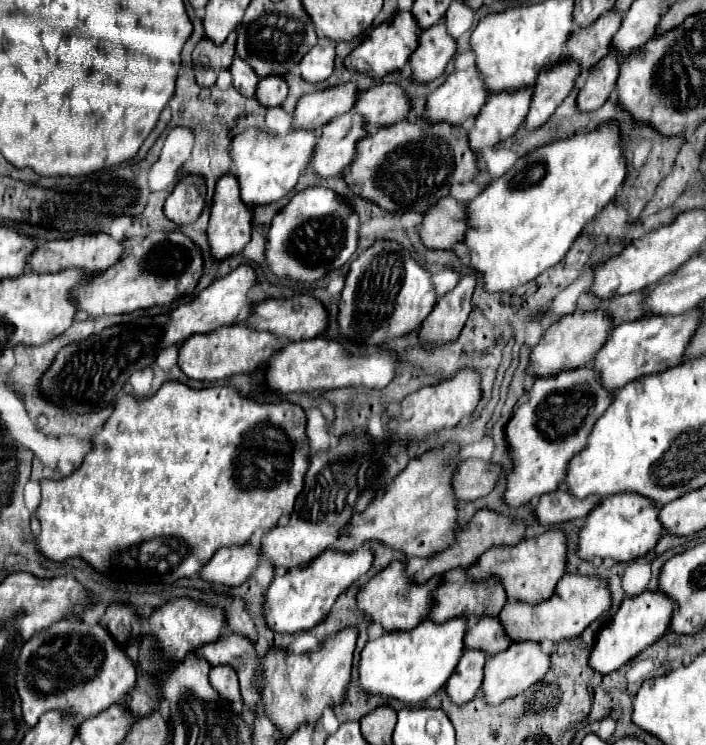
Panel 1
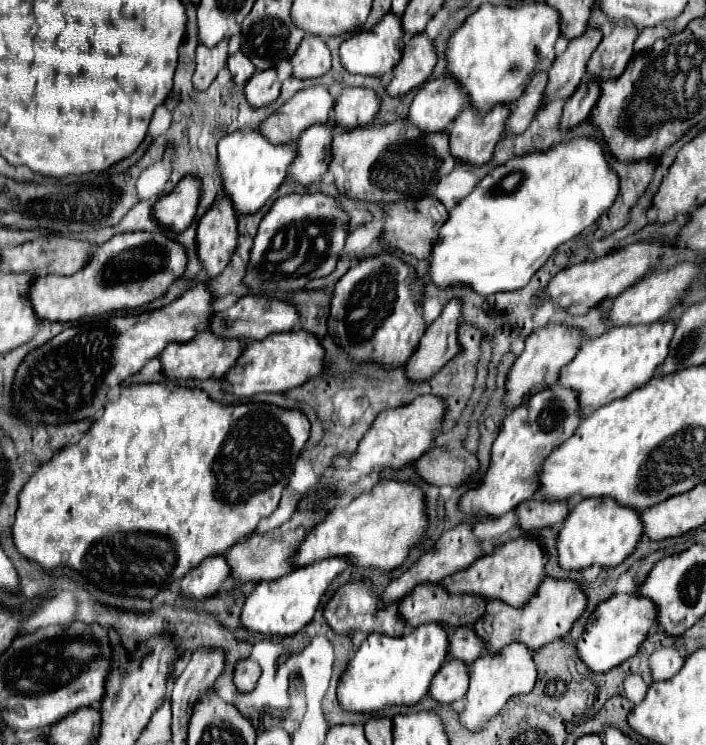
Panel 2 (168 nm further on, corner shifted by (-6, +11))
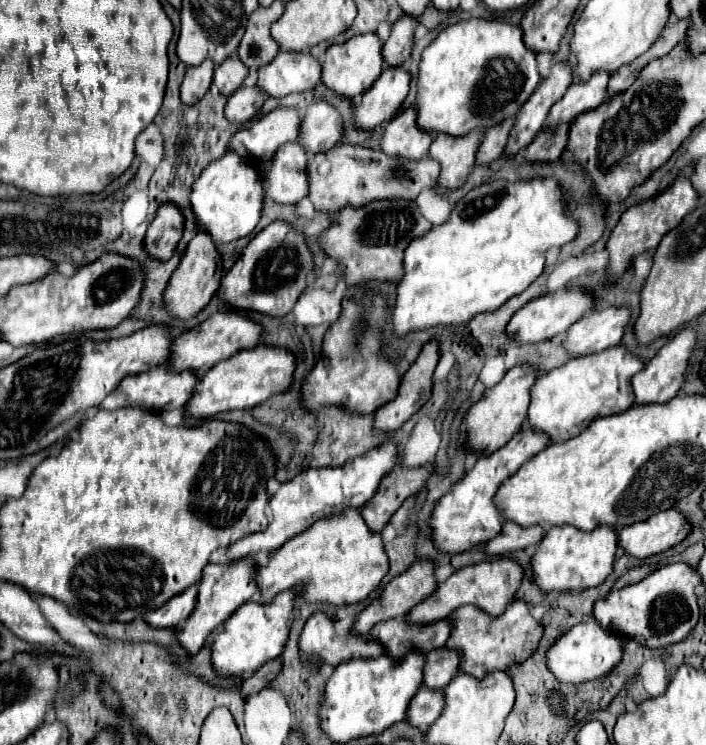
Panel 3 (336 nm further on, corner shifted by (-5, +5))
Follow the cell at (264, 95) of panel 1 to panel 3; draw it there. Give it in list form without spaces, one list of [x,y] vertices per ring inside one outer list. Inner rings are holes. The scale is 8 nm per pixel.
[[[243,86],[229,96],[225,106],[225,116],[235,124],[245,124],[257,116],[267,94],[259,86]]]

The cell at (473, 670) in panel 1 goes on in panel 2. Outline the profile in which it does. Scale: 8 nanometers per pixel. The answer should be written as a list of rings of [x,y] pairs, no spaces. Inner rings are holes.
[[[446,660],[430,682],[428,696],[438,704],[452,704],[464,698],[468,690],[468,664],[460,660]]]

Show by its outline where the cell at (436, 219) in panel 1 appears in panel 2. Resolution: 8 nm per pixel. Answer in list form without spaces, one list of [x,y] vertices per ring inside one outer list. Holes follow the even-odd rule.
[[[426,196],[416,198],[416,200],[410,200],[410,198],[398,200],[396,206],[386,202],[382,204],[382,212],[384,212],[384,226],[382,226],[382,238],[380,238],[382,246],[388,250],[400,250],[418,260],[424,260],[430,256],[432,242],[436,240],[440,226],[448,218],[446,208],[438,200],[426,198]]]

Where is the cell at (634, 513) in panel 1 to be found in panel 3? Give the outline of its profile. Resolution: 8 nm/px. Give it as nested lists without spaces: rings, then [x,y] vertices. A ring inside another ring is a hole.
[[[575,526],[549,528],[533,554],[535,582],[545,592],[565,592],[599,586],[613,572],[617,548],[619,536],[617,530],[611,526],[595,526],[595,530],[591,532],[579,530]]]

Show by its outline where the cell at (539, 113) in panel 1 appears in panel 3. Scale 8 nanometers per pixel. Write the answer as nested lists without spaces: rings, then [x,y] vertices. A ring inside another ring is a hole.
[[[507,118],[499,126],[493,126],[491,130],[485,132],[483,144],[479,146],[479,164],[493,162],[499,156],[503,156],[505,146],[507,146],[507,140],[509,140],[509,132],[511,132],[513,124],[515,124],[515,118]]]

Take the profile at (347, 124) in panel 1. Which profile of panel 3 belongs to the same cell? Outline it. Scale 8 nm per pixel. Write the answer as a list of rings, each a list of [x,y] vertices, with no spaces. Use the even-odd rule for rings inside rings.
[[[299,140],[283,144],[265,170],[265,194],[279,204],[295,204],[309,194],[307,152]]]

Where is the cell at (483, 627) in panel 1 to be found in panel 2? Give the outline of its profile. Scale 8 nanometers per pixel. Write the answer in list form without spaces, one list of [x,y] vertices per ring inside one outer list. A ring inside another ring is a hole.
[[[452,628],[448,632],[448,658],[470,664],[472,660],[476,660],[476,656],[482,656],[484,650],[486,648],[482,640],[474,634],[472,628]]]

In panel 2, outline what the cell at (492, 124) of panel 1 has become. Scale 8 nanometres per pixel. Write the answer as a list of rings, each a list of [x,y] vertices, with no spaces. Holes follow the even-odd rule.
[[[498,104],[486,116],[478,116],[476,110],[466,106],[454,120],[448,138],[450,152],[458,162],[472,166],[484,166],[492,160],[496,142],[504,134],[504,122],[510,116],[510,106]]]

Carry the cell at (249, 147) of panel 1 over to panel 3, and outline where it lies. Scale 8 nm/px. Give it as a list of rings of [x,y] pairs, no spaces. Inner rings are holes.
[[[227,150],[219,160],[211,162],[203,170],[191,194],[191,206],[199,222],[199,228],[207,230],[213,236],[215,244],[249,236],[261,220],[263,200],[265,200],[265,186],[261,172],[255,166],[241,160],[239,154],[235,154],[233,150]]]

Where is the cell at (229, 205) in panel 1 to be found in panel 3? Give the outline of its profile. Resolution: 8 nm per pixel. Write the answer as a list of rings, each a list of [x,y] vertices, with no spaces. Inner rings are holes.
[[[199,230],[197,236],[189,242],[187,250],[181,256],[181,264],[179,268],[173,272],[169,286],[165,290],[165,306],[169,312],[173,312],[177,318],[193,318],[199,310],[203,310],[211,296],[219,290],[219,282],[221,278],[217,278],[217,274],[221,274],[223,270],[223,256],[217,250],[211,234]]]

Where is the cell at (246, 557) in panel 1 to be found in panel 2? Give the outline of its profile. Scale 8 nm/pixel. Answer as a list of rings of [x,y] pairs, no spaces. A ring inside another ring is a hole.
[[[212,556],[204,560],[204,564],[200,564],[198,568],[192,568],[192,572],[188,572],[178,582],[178,588],[186,598],[202,600],[218,594],[228,576],[230,576],[230,566],[226,564],[224,556]]]

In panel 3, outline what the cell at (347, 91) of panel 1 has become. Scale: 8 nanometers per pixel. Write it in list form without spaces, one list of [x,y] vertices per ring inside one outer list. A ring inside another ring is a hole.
[[[275,108],[267,116],[253,122],[249,128],[235,132],[229,148],[239,152],[239,142],[257,162],[271,162],[273,154],[285,142],[293,142],[301,132],[301,116],[295,108]]]

